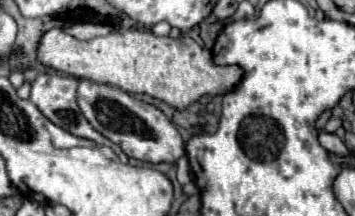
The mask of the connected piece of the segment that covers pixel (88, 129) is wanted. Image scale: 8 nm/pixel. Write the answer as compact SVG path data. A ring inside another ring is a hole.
M40 74L40 76L32 82L30 100L32 100L32 102L38 106L38 110L40 110L48 120L52 120L56 126L68 130L68 132L74 134L74 136L88 138L88 140L92 140L92 142L110 146L110 148L118 154L118 158L126 164L126 162L128 162L128 156L126 156L114 142L110 142L106 136L102 136L98 130L94 130L94 128L90 126L90 122L86 120L86 116L80 112L78 102L76 102L76 88L78 88L78 80L76 80L76 78L70 78L70 76L56 76L56 74Z

